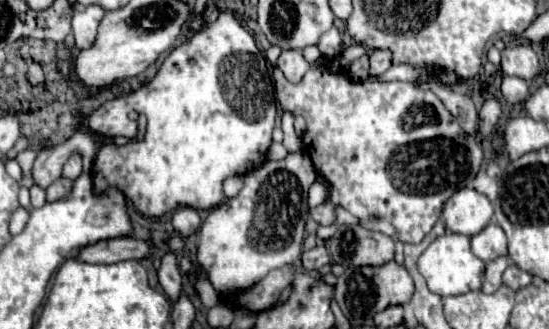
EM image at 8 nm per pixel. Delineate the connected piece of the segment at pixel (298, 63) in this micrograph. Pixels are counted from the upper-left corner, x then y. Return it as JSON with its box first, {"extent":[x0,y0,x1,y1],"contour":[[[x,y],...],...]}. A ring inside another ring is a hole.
{"extent":[277,48,309,80],"contour":[[[291,48],[291,50],[283,50],[279,60],[277,60],[277,66],[283,70],[283,74],[287,76],[287,80],[301,80],[301,76],[309,70],[309,62],[305,60],[303,52],[297,50],[297,48]]]}

